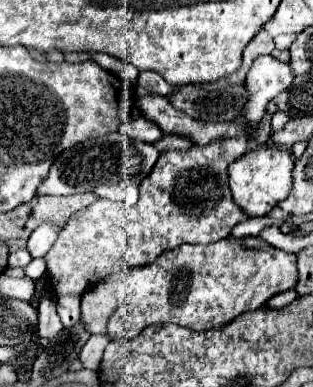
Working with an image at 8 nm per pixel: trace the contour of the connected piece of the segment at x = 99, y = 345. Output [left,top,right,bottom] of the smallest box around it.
[79,336,105,370]

